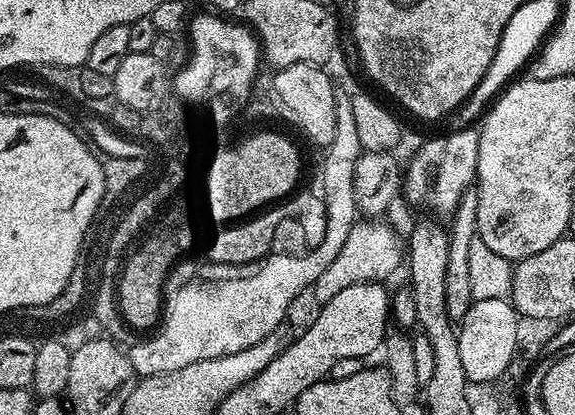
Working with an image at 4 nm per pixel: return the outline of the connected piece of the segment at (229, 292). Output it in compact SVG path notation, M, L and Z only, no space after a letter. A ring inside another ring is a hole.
M346 93L336 94L335 109L337 125L333 128L333 141L322 152L323 164L319 167L318 190L327 214L321 245L310 248L306 252L308 255L299 255L288 263L260 262L252 270L256 270L252 275L235 273L232 279L191 279L172 295L170 292L157 330L150 337L140 338L143 339L140 343L132 342L127 351L136 376L164 375L173 373L173 369L185 369L185 365L197 365L197 361L241 353L241 349L249 349L257 345L257 341L276 334L291 302L306 287L307 290L314 288L317 277L321 277L333 262L333 257L337 257L341 245L345 245L345 237L349 237L349 229L353 229L357 222L355 170L364 150L357 138L357 121L353 118L353 105L349 105Z

